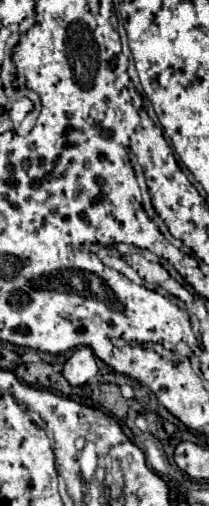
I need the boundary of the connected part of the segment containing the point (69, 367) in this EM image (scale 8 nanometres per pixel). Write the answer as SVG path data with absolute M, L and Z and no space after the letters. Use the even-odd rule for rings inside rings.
M78 348L72 358L64 364L64 378L72 384L86 384L94 374L97 374L98 366L96 364L96 357L90 348Z

